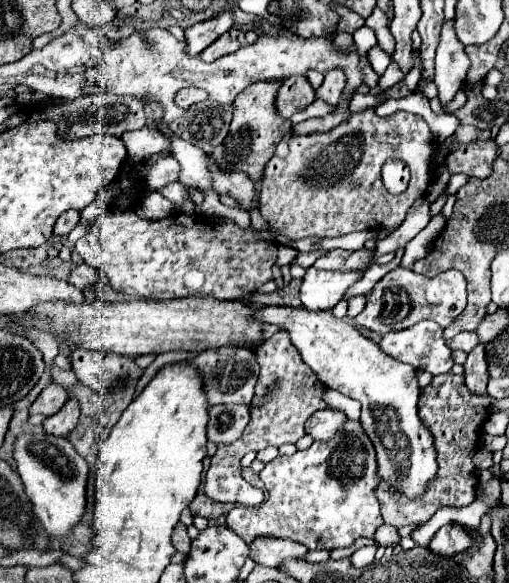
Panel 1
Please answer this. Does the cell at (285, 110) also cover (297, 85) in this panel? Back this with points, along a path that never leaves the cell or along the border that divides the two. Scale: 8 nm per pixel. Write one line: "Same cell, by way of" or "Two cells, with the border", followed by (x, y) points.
Same cell, by way of (288, 98)

